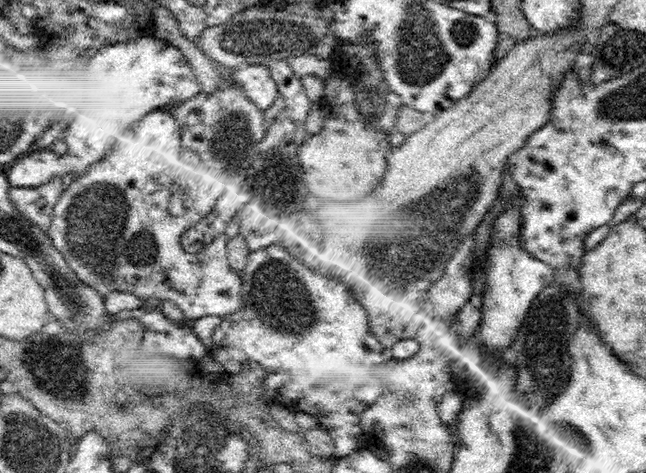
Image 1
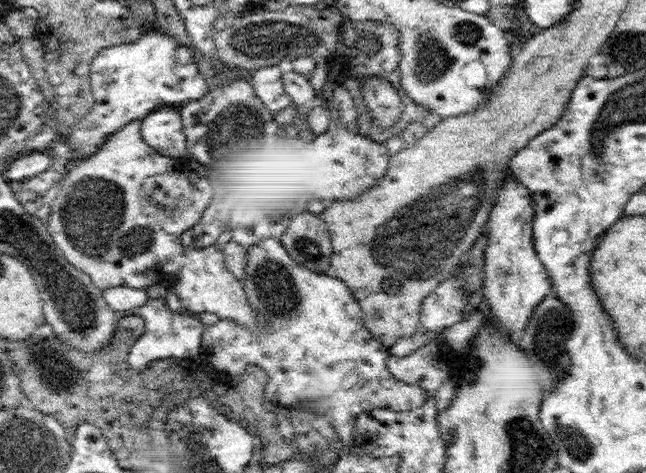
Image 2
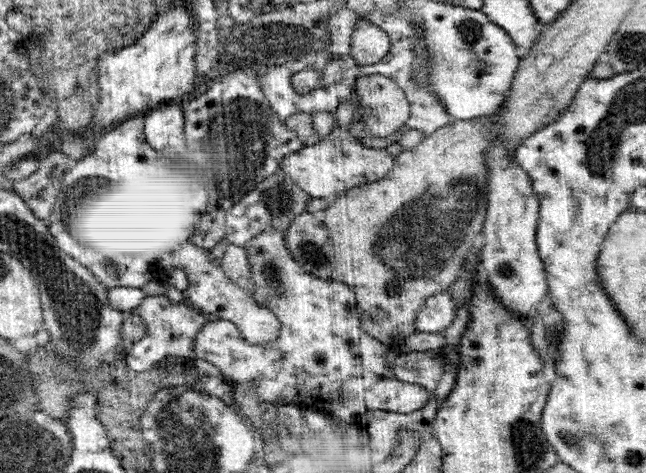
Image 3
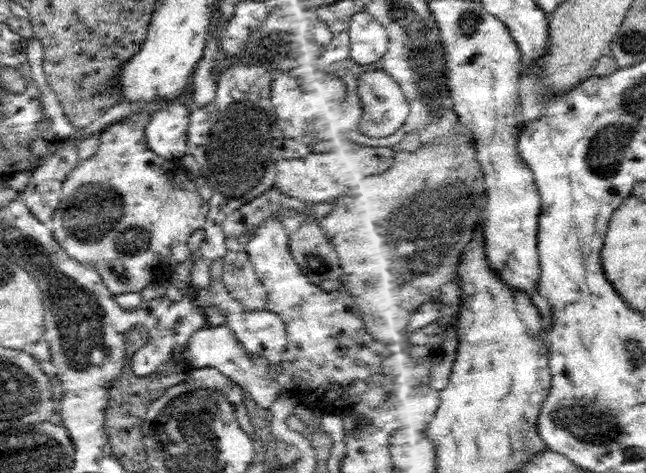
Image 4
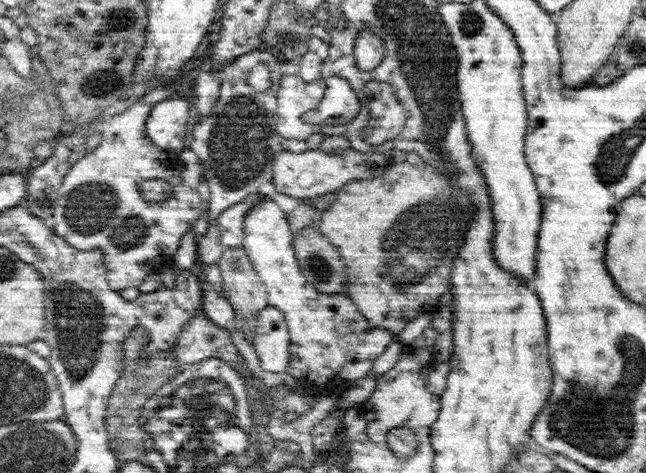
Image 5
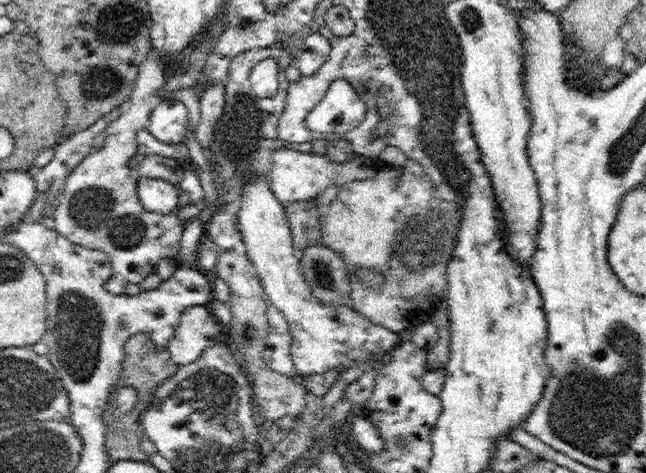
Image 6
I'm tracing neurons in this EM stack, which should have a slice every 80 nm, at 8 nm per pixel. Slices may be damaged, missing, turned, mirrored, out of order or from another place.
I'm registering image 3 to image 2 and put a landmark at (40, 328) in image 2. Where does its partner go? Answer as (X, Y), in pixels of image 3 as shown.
(40, 328)

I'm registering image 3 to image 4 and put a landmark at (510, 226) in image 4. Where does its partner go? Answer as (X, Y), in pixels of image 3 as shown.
(511, 231)

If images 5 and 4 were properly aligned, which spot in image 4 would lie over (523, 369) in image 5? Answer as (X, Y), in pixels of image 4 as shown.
(522, 364)

